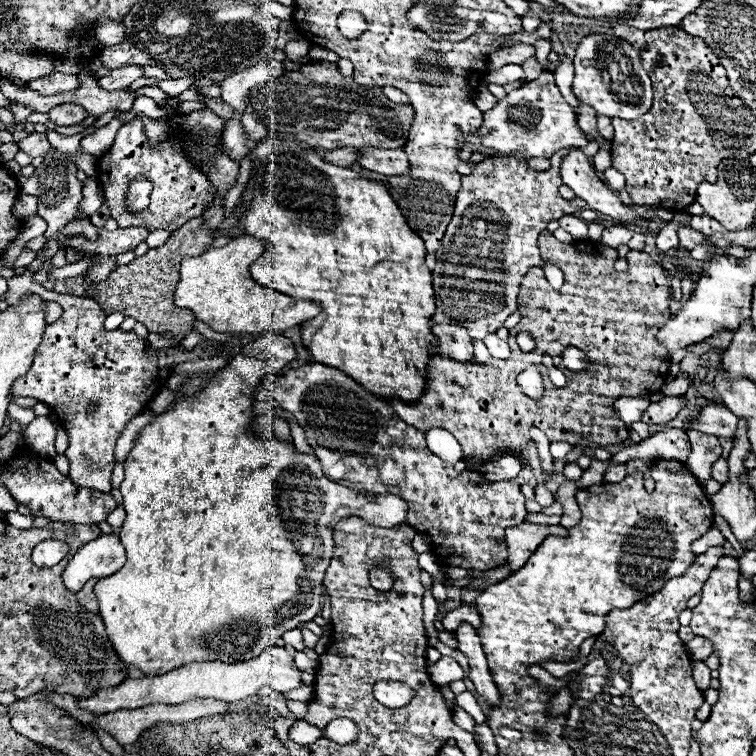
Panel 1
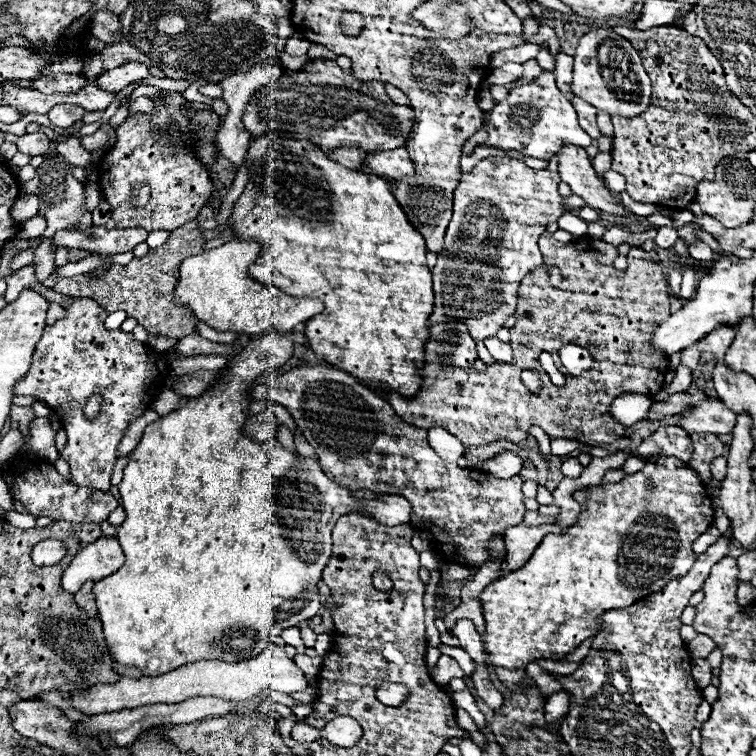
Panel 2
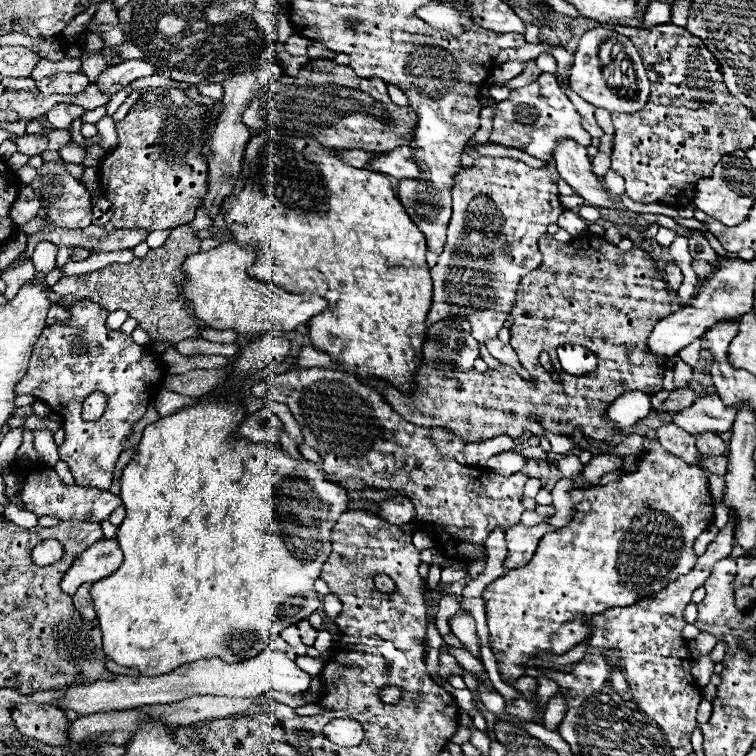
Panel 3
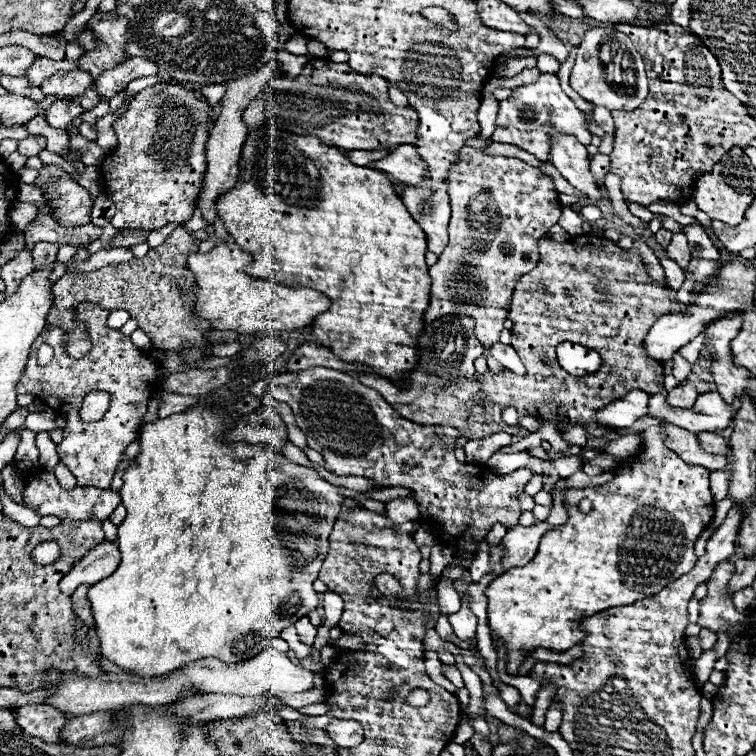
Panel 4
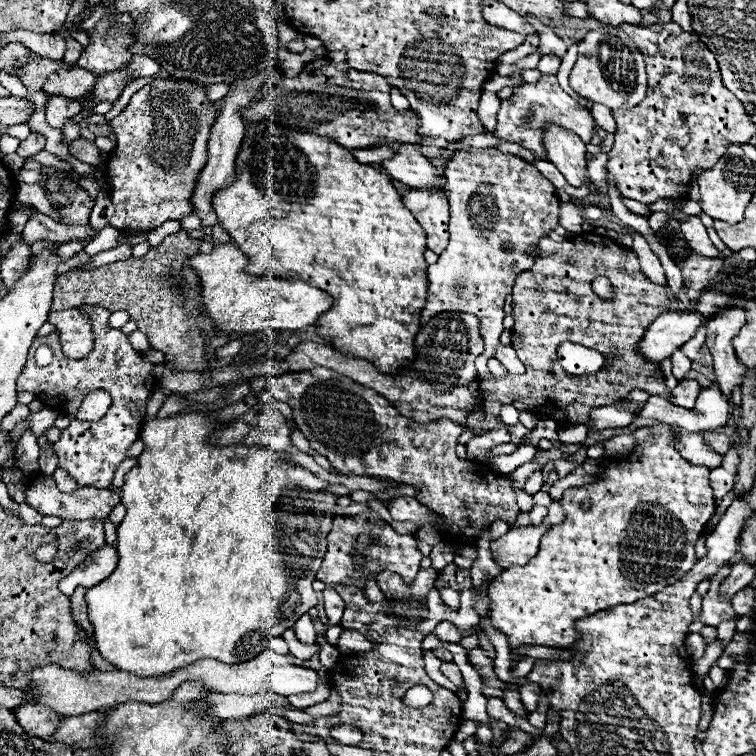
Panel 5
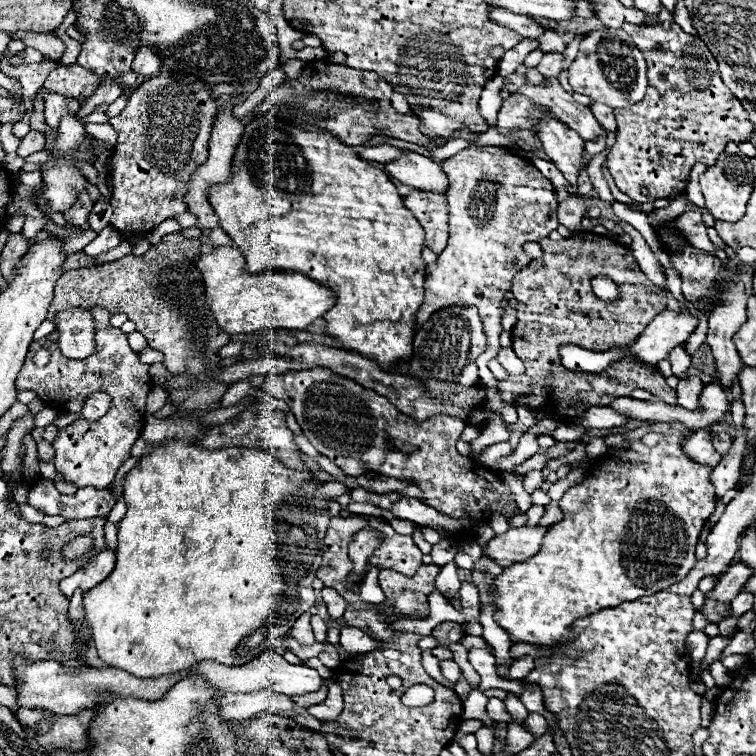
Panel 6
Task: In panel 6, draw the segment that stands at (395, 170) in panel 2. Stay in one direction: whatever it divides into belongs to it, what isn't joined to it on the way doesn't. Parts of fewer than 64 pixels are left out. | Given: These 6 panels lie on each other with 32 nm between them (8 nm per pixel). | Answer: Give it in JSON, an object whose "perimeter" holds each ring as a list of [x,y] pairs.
{"perimeter":[[[404,148],[404,154],[384,164],[386,172],[406,186],[420,188],[424,192],[446,192],[448,176],[430,158]]]}

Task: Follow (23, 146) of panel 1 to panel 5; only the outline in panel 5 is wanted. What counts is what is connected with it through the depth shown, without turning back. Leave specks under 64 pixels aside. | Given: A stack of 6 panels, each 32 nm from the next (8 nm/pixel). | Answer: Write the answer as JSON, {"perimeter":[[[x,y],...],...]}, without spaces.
{"perimeter":[[[30,134],[26,140],[20,142],[18,146],[18,154],[20,156],[34,156],[38,154],[40,150],[44,150],[44,144],[46,144],[46,138],[42,134]]]}

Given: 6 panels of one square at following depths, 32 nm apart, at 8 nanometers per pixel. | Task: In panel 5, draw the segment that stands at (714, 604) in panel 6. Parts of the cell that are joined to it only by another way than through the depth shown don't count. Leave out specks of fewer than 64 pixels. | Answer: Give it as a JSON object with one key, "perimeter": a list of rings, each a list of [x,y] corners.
{"perimeter":[[[728,562],[710,578],[710,590],[702,598],[702,612],[700,612],[700,622],[704,626],[718,628],[726,620],[740,620],[740,616],[732,608],[732,602],[720,598],[720,586],[726,580],[730,568],[732,568],[732,564]]]}

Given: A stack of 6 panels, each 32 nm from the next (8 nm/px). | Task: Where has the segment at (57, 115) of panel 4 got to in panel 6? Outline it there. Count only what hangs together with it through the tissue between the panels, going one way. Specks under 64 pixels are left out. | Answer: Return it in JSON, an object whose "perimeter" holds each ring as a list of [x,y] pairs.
{"perimeter":[[[48,94],[46,96],[46,124],[52,126],[52,128],[58,128],[60,126],[60,120],[66,116],[66,114],[76,114],[80,110],[80,102],[78,100],[70,100],[68,96],[54,96],[54,94]]]}

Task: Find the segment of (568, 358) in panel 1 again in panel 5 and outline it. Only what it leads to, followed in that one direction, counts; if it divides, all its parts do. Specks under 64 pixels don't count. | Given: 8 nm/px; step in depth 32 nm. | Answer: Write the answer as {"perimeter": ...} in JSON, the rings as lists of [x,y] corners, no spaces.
{"perimeter":[[[562,342],[558,346],[558,362],[566,372],[570,372],[574,376],[580,376],[580,374],[598,372],[606,364],[606,356],[602,356],[596,350],[584,348],[580,344]]]}

